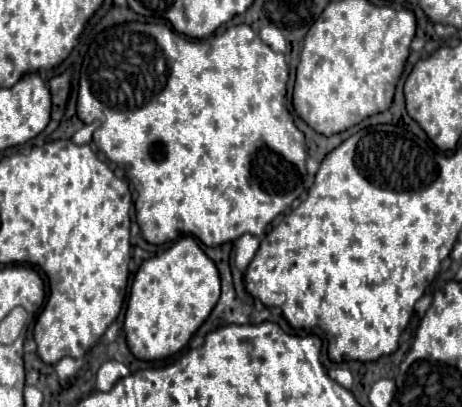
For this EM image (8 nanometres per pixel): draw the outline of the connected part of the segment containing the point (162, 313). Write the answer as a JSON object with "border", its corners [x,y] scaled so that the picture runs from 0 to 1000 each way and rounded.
{"border":[[[394,582],[351,627],[312,641],[290,676],[268,784],[268,823],[303,887],[351,887],[403,853],[476,735],[472,661],[416,582]]]}

